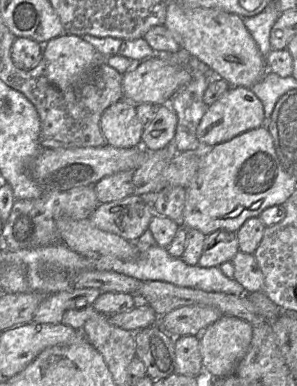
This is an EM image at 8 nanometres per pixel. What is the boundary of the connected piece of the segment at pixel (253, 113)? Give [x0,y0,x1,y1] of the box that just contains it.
[196,87,265,148]

